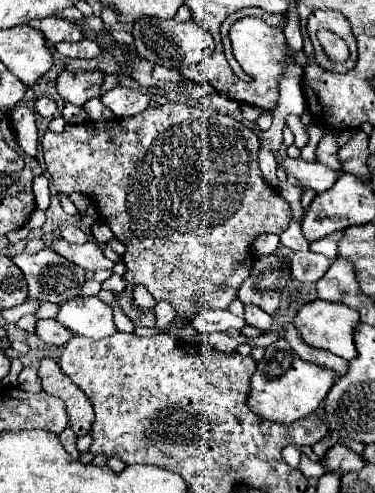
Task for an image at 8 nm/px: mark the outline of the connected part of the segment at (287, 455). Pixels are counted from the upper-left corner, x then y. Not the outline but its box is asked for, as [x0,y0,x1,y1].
[282,446,316,468]

